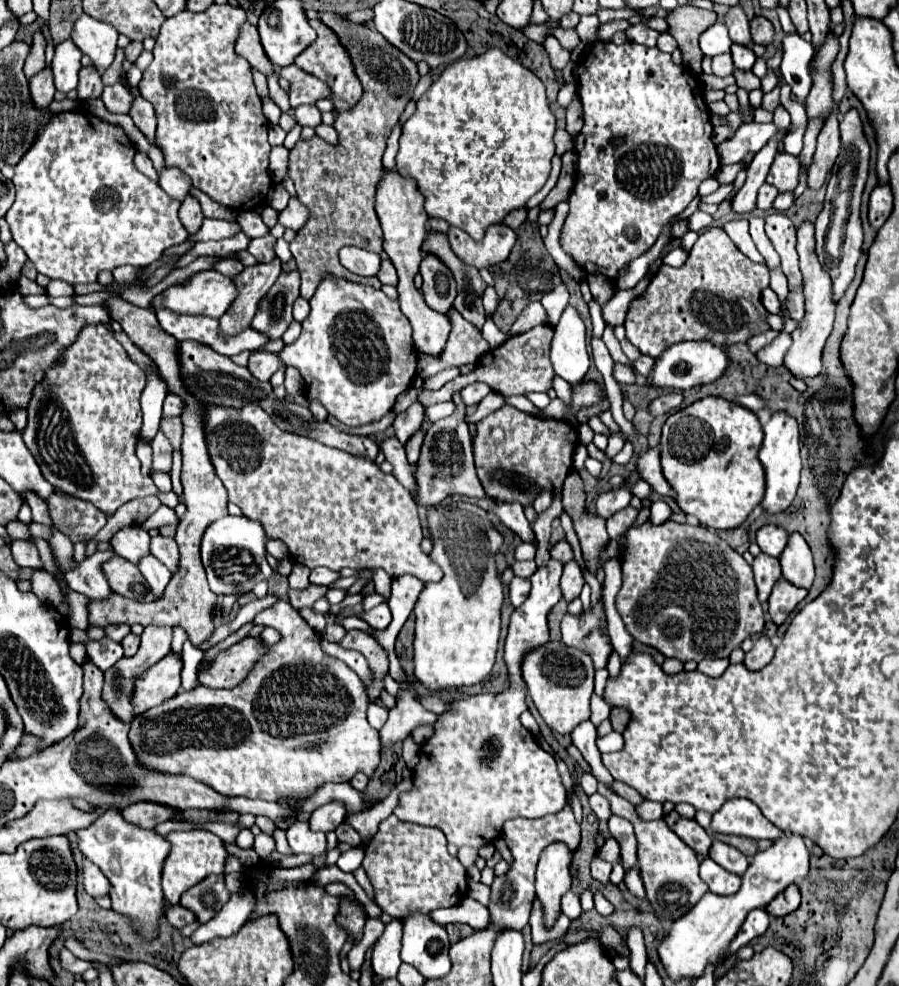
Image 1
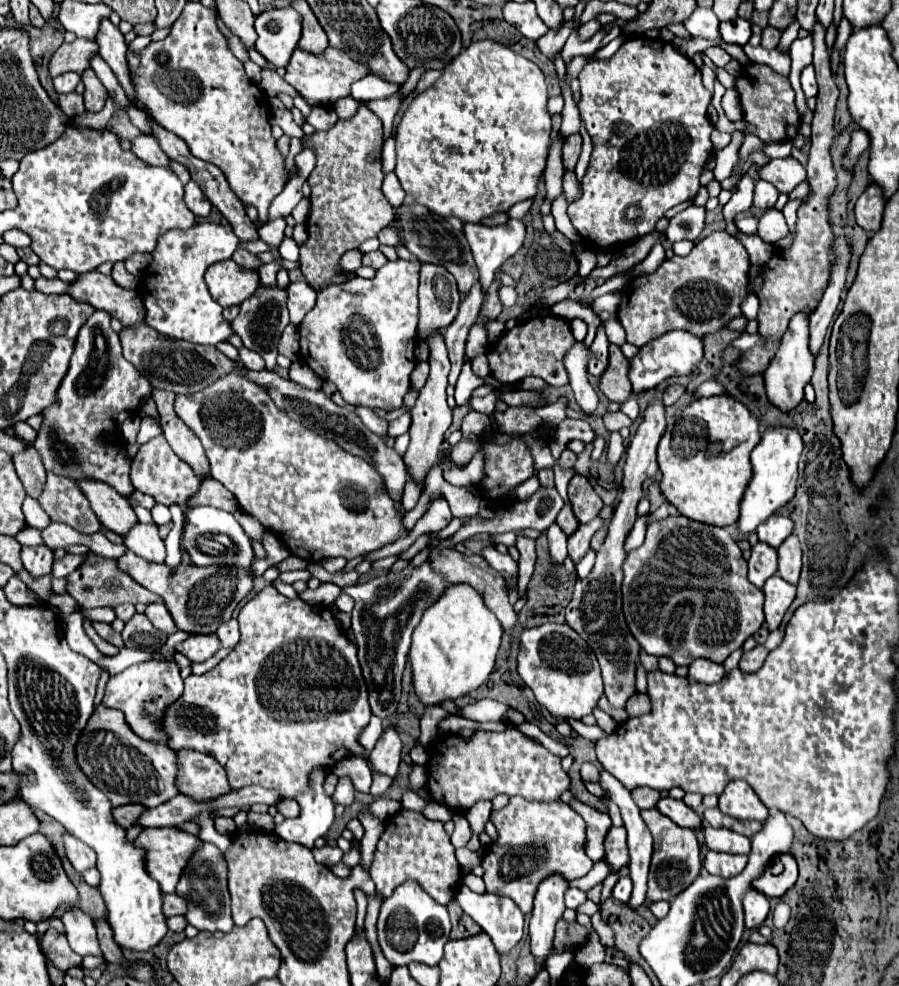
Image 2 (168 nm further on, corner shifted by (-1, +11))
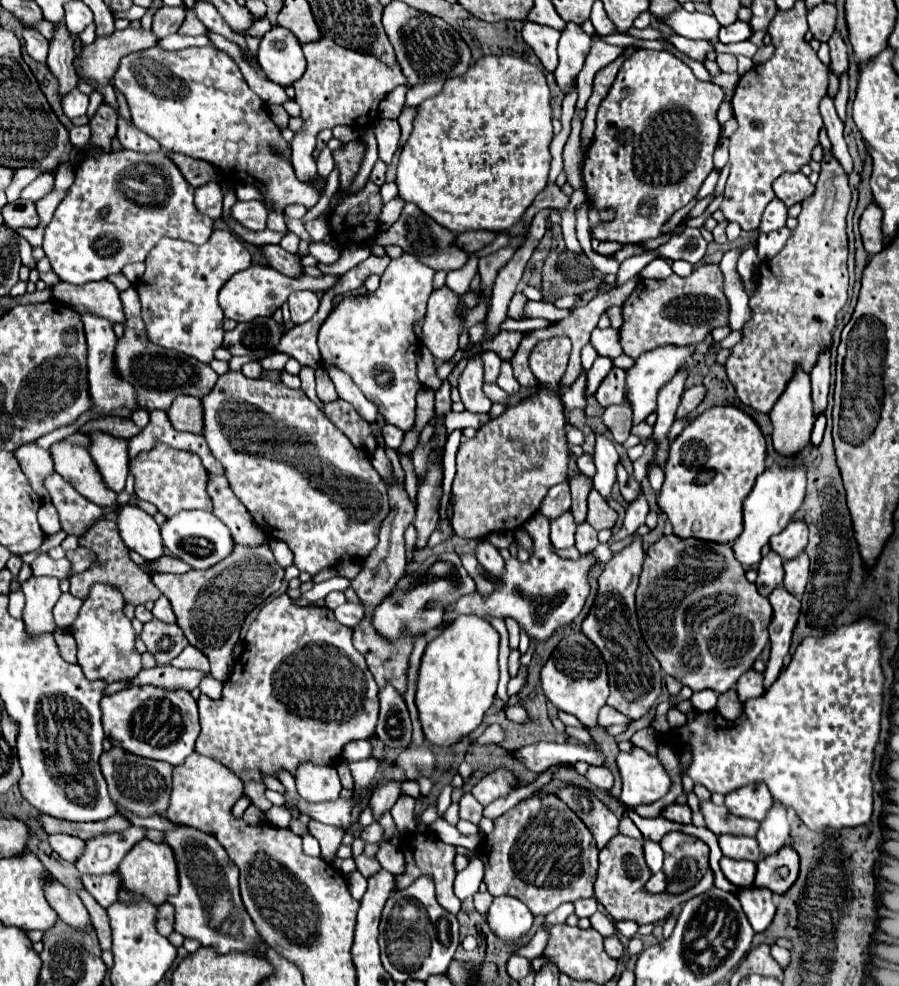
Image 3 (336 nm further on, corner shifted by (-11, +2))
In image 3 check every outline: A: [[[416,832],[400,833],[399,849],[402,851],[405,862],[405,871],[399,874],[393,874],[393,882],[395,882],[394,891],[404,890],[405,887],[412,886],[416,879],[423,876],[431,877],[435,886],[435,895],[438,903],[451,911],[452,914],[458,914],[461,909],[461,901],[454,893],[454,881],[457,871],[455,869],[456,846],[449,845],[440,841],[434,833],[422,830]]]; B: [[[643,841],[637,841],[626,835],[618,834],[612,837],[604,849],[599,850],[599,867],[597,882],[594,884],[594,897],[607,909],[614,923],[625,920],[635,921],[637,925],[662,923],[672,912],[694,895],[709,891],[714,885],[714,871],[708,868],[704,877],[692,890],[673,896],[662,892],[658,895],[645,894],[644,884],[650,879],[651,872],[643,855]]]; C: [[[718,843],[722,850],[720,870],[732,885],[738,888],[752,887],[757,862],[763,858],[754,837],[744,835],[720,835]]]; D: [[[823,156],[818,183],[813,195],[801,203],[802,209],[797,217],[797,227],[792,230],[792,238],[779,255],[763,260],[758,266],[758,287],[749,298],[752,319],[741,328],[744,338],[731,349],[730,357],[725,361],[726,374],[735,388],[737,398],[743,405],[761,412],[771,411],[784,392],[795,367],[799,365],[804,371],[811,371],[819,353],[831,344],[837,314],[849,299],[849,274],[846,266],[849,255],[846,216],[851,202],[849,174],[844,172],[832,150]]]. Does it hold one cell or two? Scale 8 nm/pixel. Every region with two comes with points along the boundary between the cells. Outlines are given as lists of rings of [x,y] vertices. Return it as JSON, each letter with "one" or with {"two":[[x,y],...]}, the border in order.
{"A":"one","B":"one","C":{"two":[[723,856],[734,859],[747,859],[756,863]]},"D":"one"}

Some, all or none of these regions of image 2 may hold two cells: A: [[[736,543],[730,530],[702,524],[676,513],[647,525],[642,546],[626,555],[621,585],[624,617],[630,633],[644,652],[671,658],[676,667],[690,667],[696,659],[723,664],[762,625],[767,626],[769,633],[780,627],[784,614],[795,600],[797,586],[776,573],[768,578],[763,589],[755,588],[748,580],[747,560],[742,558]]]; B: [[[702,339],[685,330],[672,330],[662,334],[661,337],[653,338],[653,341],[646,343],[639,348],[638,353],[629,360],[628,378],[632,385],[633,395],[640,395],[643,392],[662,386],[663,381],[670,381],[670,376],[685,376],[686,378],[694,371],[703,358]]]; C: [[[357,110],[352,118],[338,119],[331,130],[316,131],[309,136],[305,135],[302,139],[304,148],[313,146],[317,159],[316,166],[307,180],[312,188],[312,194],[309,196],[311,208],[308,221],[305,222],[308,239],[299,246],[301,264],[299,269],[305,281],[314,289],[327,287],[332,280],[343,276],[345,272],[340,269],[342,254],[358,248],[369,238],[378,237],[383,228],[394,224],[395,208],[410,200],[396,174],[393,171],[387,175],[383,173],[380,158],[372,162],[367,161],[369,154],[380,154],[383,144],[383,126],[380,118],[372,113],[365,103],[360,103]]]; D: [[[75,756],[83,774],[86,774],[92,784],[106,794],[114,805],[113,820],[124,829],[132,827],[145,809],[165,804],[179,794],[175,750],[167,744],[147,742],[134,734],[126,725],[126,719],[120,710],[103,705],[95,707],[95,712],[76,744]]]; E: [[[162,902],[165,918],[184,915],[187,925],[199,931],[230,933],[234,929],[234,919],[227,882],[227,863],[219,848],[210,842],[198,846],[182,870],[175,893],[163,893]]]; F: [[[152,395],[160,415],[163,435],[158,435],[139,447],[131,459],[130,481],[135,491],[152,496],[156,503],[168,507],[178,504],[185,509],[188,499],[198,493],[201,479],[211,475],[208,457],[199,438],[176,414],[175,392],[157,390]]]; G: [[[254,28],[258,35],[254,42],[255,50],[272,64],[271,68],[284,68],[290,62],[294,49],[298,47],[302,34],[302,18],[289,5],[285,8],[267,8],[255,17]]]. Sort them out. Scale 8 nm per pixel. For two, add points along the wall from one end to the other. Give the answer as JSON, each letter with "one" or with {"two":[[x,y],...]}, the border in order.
{"A":{"two":[[763,589],[764,601],[762,611],[764,624]]},"B":"one","C":{"two":[[385,175],[382,181],[382,193],[394,209]]},"D":{"two":[[114,806],[138,803],[144,809]]},"E":{"two":[[175,893],[186,902],[184,914]]},"F":{"two":[[164,434],[171,449],[191,467],[191,470],[200,479]]},"G":"one"}

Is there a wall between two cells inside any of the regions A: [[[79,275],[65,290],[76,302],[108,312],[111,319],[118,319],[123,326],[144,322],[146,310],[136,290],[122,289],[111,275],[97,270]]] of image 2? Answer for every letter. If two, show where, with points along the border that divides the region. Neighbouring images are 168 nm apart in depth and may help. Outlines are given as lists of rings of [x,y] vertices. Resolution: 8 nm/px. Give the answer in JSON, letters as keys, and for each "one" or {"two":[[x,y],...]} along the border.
{"A":"one"}

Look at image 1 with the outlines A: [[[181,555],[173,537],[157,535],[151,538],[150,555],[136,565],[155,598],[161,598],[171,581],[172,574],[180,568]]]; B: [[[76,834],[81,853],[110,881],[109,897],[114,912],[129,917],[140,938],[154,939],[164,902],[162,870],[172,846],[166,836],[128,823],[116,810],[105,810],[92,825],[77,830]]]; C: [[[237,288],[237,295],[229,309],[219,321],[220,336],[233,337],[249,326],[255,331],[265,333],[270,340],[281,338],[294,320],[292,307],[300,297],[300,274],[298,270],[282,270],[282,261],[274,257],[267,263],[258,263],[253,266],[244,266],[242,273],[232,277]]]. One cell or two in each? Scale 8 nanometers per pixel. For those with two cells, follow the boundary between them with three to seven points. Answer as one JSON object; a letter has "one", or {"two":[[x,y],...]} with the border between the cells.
{"A":{"two":[[150,555],[155,556],[172,573]]},"B":"one","C":{"two":[[282,270],[260,299],[250,325]]}}

